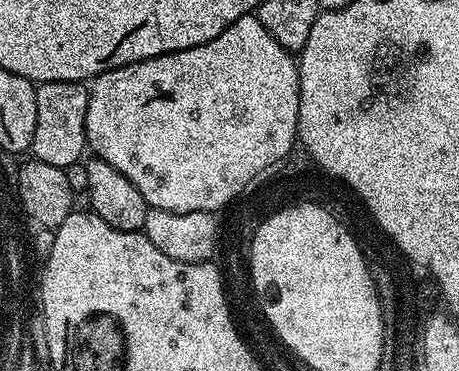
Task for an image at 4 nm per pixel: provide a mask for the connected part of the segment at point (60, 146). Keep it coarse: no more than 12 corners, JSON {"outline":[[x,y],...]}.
{"outline":[[87,84],[36,85],[31,156],[66,170],[86,153]]}

